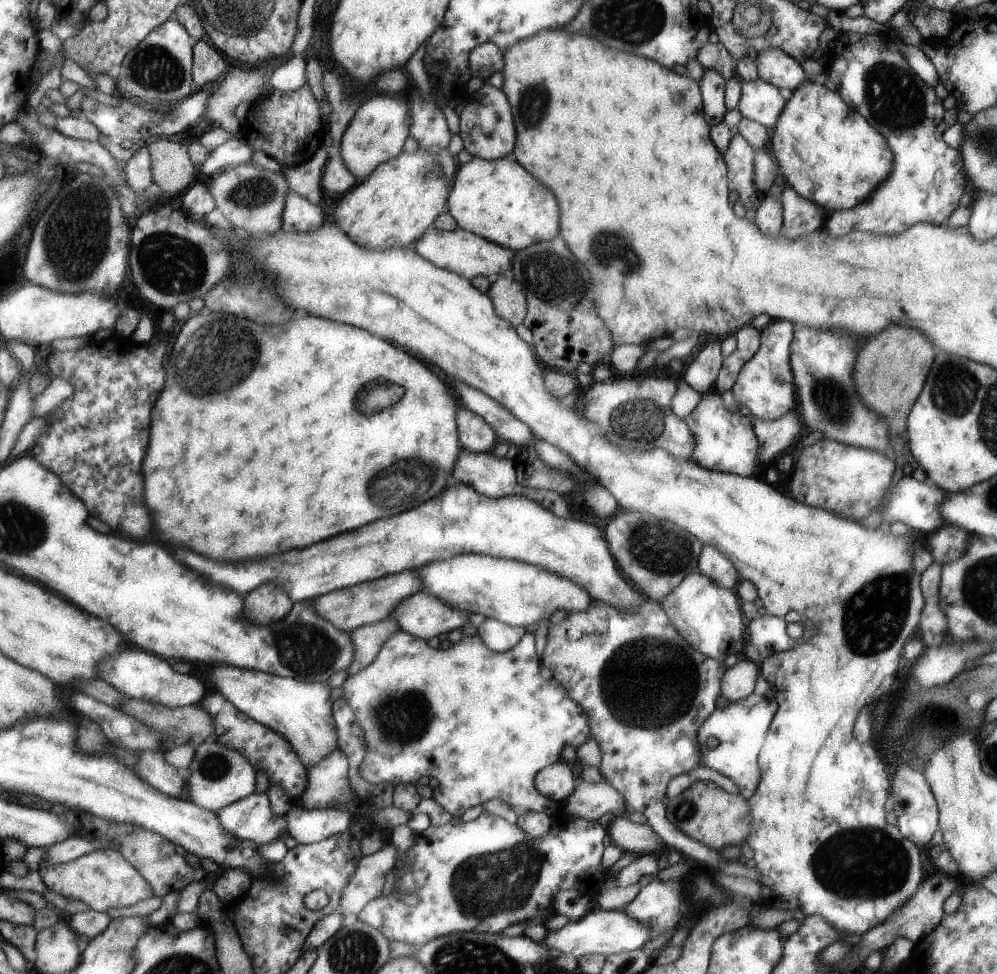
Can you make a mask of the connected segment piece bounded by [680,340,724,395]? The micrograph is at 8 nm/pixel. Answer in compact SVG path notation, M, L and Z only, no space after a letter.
M722 340L710 342L708 346L698 352L694 361L685 368L680 378L686 381L701 395L709 393L715 388L720 369L723 365Z

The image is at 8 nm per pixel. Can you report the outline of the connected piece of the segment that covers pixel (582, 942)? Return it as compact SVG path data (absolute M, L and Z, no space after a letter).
M591 906L585 915L575 921L569 921L560 930L547 930L547 935L541 944L546 944L548 948L556 948L564 954L572 953L577 958L585 954L604 954L606 957L618 952L640 949L644 943L652 938L652 932L654 930L650 925L637 921L623 910L605 911L596 906Z

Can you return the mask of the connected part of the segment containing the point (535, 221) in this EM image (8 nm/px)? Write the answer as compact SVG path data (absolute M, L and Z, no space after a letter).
M511 156L493 161L474 157L470 162L461 164L454 174L451 198L448 199L446 210L458 221L460 229L476 233L514 252L534 242L552 240L558 234L558 224L560 224L560 214L558 214L560 210L554 194L546 186L542 186L534 176L530 176L520 166L519 161Z

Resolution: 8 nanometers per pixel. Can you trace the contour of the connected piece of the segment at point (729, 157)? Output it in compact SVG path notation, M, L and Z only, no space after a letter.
M740 133L731 138L728 150L723 153L728 163L728 180L732 192L738 194L747 209L758 208L764 194L755 184L755 155L752 145Z

